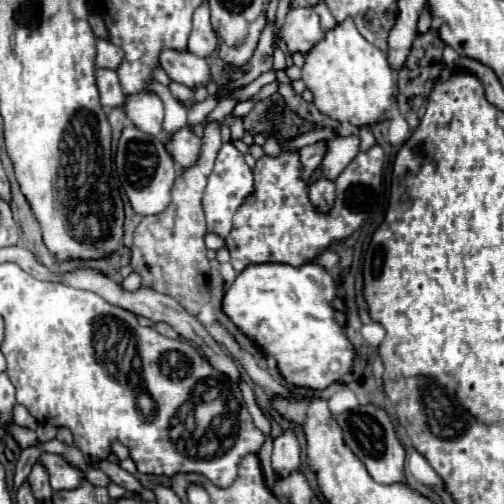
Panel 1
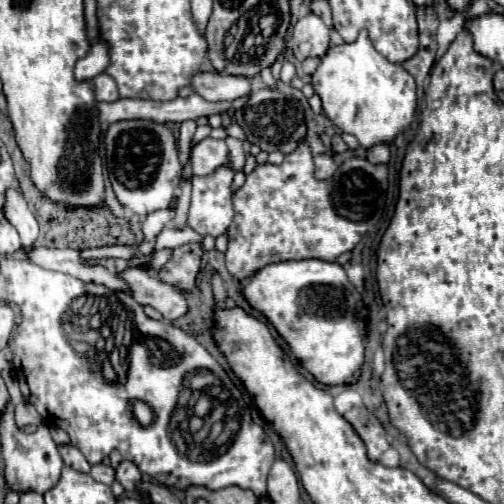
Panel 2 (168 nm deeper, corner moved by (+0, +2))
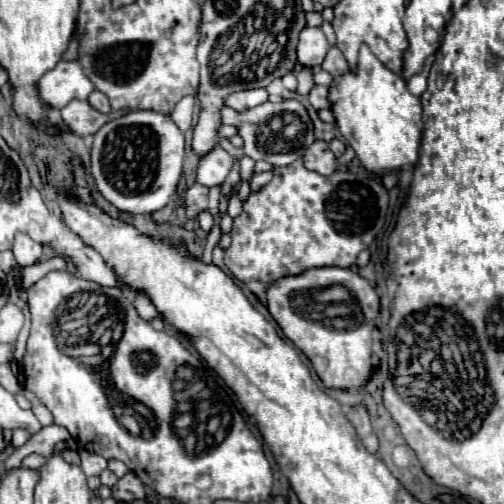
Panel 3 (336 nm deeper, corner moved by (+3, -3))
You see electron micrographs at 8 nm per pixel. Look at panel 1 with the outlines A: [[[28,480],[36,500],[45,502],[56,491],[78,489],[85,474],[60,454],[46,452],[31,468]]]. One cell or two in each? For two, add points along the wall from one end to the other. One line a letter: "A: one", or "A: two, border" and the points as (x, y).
A: two, border (38, 462), (45, 467), (46, 477), (54, 491)

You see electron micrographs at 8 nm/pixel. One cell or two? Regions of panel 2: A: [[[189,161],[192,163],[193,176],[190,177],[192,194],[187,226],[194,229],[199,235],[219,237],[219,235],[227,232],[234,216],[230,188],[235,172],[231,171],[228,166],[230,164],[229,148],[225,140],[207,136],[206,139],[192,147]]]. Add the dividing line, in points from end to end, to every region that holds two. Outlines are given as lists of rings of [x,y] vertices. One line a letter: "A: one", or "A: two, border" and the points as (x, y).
A: two, border (227, 166), (220, 166), (210, 174), (193, 175)

